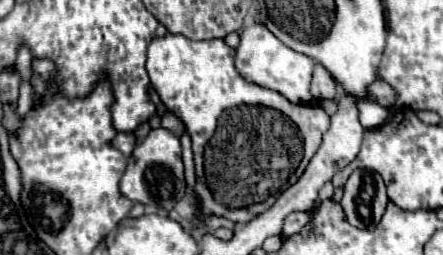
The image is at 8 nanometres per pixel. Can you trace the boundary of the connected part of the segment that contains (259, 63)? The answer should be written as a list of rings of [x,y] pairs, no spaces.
[[[254,23],[246,29],[240,31],[240,45],[236,47],[236,57],[234,57],[238,73],[248,81],[256,83],[260,87],[268,87],[272,91],[280,91],[288,101],[292,103],[304,103],[312,105],[314,97],[310,95],[310,79],[312,79],[312,67],[314,59],[292,51],[286,47],[272,31],[268,31],[262,23]]]

